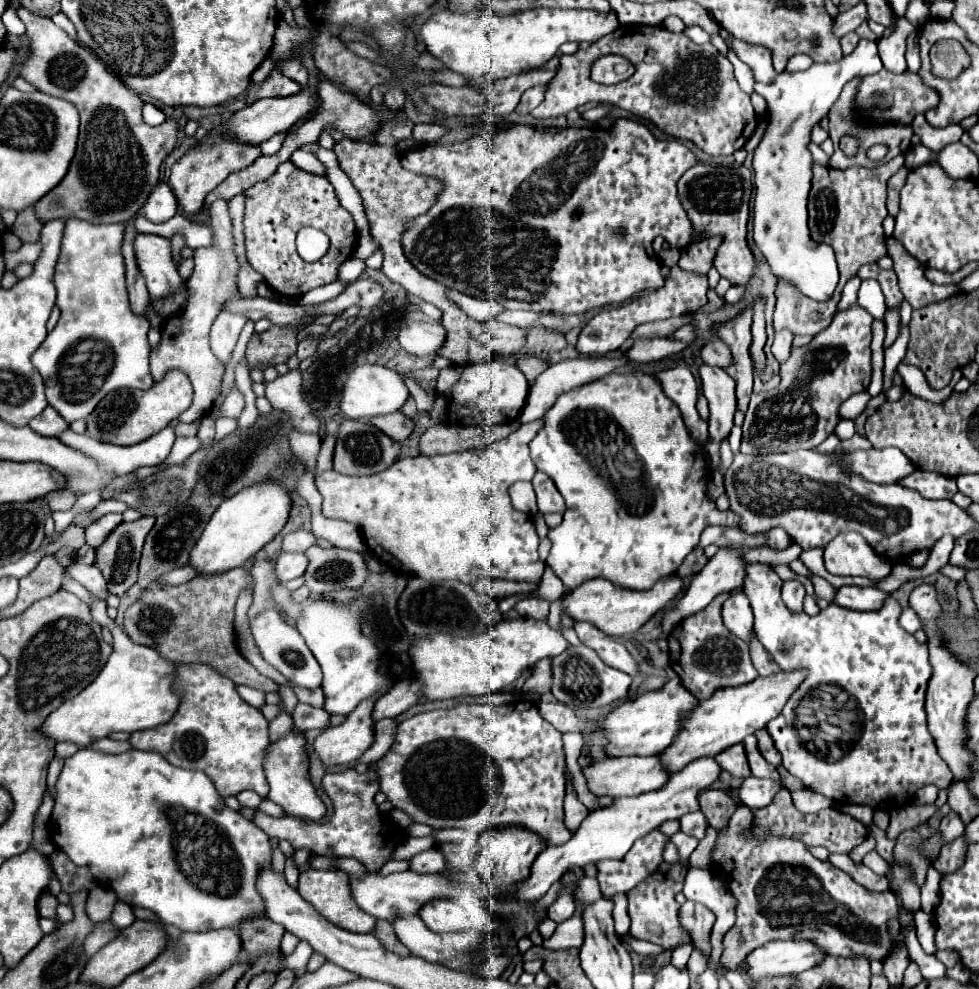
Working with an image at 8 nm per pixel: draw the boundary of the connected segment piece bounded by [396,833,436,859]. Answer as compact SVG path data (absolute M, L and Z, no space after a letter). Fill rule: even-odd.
M434 833L426 837L408 837L398 849L396 849L396 859L410 859L430 847L434 847Z

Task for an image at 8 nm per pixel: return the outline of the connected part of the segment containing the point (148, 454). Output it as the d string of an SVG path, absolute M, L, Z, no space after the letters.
M166 427L162 429L160 435L154 435L150 437L148 441L142 441L142 443L136 443L136 445L130 445L130 447L120 447L120 445L112 445L112 443L100 443L96 439L90 439L88 435L78 435L74 431L64 431L60 437L58 437L62 443L66 443L68 447L74 447L74 449L80 449L82 453L86 453L88 457L92 457L94 461L98 461L98 465L104 469L104 471L112 471L116 475L126 475L126 473L132 473L134 469L138 467L144 467L144 465L160 465L170 449L172 449L172 443L174 443L174 429Z

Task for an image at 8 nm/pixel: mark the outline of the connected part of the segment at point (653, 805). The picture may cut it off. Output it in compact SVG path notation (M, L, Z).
M706 757L706 759L694 761L692 765L686 765L682 771L674 773L668 779L668 785L664 785L664 789L658 789L656 793L646 793L640 797L622 797L604 809L590 811L570 841L566 841L562 845L550 845L544 849L544 853L540 853L540 857L536 857L536 861L532 863L530 875L524 881L516 883L514 899L516 901L538 901L550 889L550 885L554 881L562 879L562 875L570 873L574 867L584 869L586 863L624 857L636 839L640 839L646 833L650 833L652 829L660 827L664 821L680 819L686 813L698 811L700 809L698 793L702 789L710 787L714 781L718 781L718 775L720 775L720 767L716 765L716 761L712 757Z

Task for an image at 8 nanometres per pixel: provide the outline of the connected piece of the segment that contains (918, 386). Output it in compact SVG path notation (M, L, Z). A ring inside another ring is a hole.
M900 363L900 365L898 365L898 373L900 373L902 379L904 379L904 387L906 387L912 395L916 395L916 397L920 397L920 399L926 399L926 401L930 401L930 403L944 403L944 401L952 395L954 385L956 385L956 383L960 381L960 377L962 377L962 371L956 369L950 385L944 387L944 389L940 389L940 391L936 391L936 389L932 389L932 387L926 383L924 373L922 373L920 369L916 369L914 365Z

